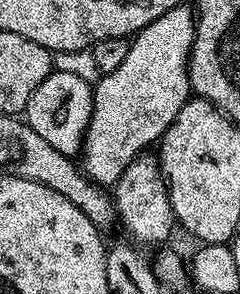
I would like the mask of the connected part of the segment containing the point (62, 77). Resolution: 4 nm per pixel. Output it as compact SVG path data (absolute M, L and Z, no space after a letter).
M53 69L52 74L46 76L42 84L38 84L38 92L30 96L26 125L34 128L34 132L38 132L42 140L50 140L50 144L58 148L58 152L69 156L79 155L92 115L92 91L93 87L86 80L73 76L71 72Z

